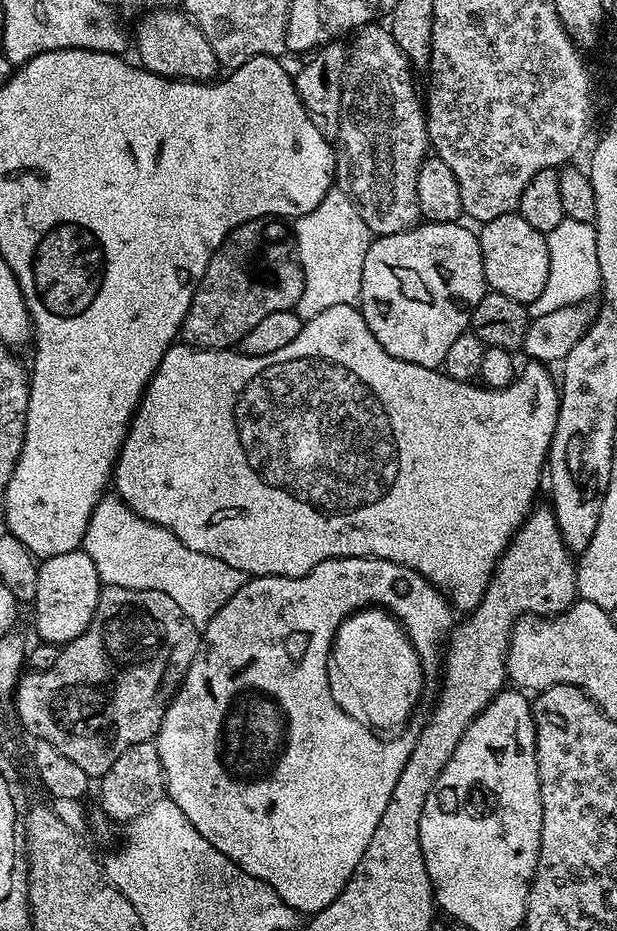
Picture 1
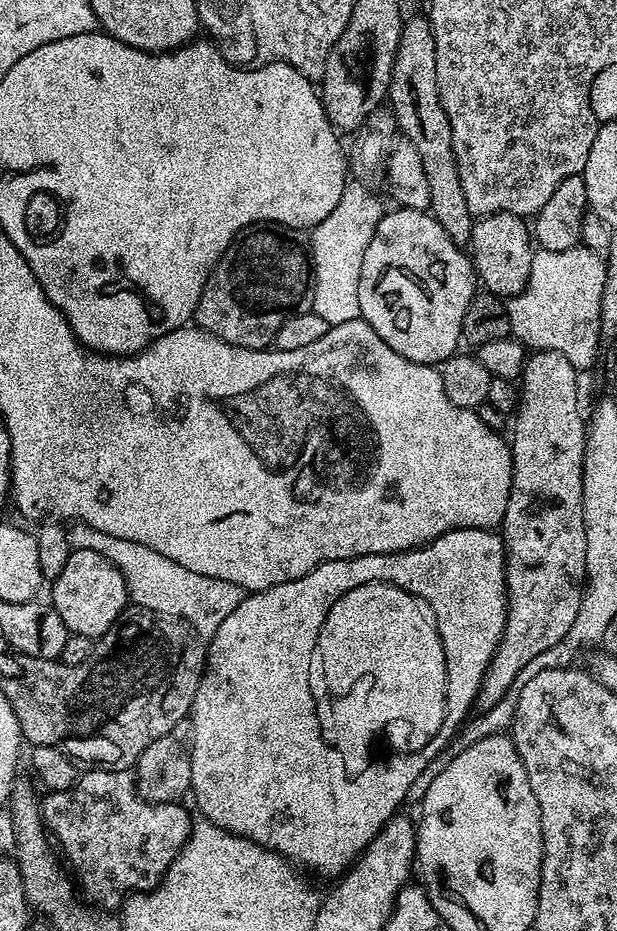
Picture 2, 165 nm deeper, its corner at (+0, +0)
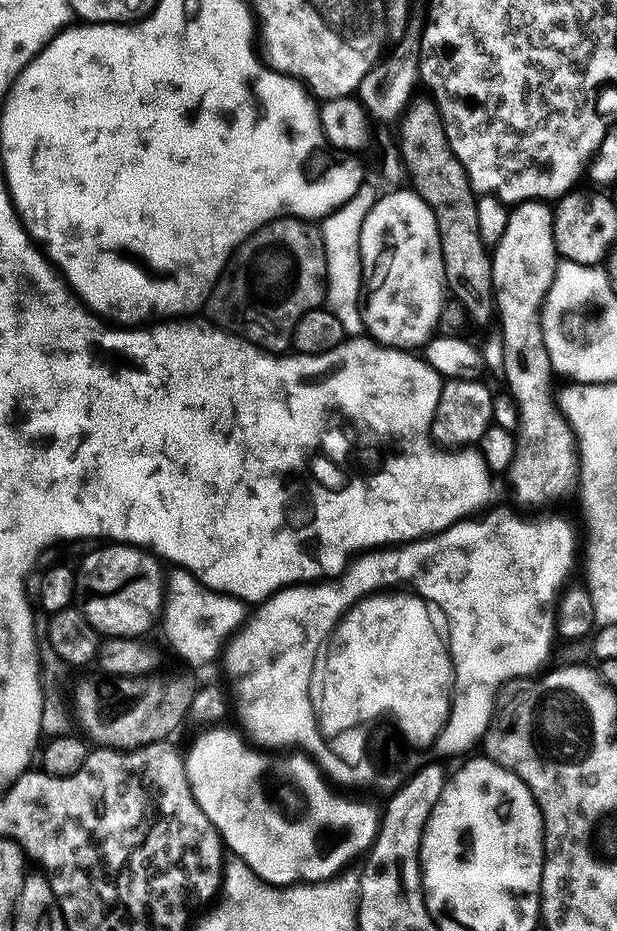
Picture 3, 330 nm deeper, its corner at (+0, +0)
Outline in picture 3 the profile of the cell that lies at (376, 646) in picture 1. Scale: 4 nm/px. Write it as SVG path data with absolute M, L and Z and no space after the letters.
M381 590L371 596L363 596L349 612L335 624L321 653L316 658L312 671L312 709L316 715L316 725L320 732L340 732L340 728L348 728L348 724L356 724L356 720L368 720L368 716L376 718L376 712L392 712L400 720L400 728L412 736L413 749L431 749L435 745L442 726L448 721L448 711L452 708L452 655L448 652L446 625L433 605L424 597L416 595L412 590Z

